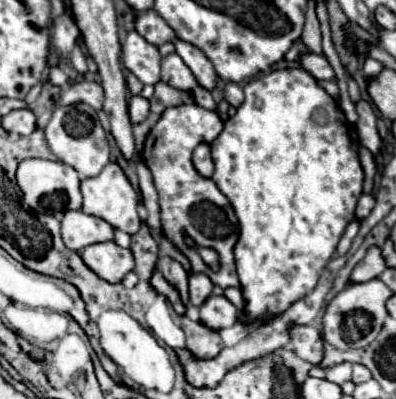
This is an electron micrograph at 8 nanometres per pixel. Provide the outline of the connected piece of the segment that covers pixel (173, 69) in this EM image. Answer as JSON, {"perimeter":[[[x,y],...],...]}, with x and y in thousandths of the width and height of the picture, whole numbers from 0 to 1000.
{"perimeter":[[[444,130],[409,145],[409,206],[470,231],[480,231],[500,211],[480,170],[465,160],[465,150]]]}

